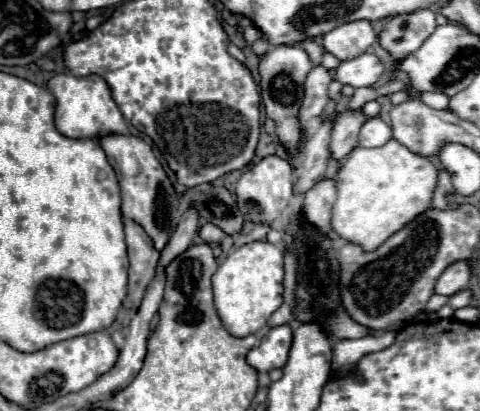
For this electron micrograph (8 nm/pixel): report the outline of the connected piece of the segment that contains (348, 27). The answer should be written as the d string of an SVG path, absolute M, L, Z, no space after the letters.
M370 21L344 23L322 37L324 49L338 57L340 61L348 61L366 53L376 41L378 33L370 25Z

